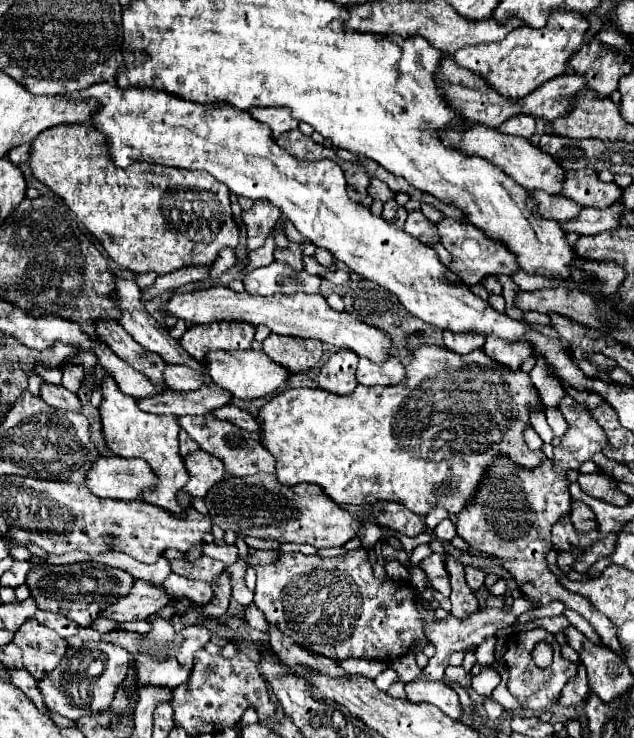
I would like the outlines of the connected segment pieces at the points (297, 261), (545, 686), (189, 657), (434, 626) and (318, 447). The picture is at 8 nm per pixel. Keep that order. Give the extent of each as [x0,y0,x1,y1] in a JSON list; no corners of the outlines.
[[275,242,303,270],[505,628,577,710],[101,618,211,686],[415,598,535,681],[259,346,547,516]]

